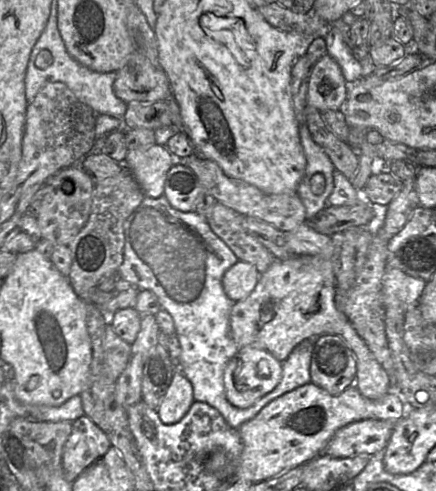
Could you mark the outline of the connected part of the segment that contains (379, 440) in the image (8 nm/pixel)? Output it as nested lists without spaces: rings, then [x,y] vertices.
[[[366,419],[347,424],[336,431],[323,454],[335,458],[372,456],[383,450],[395,422]]]

